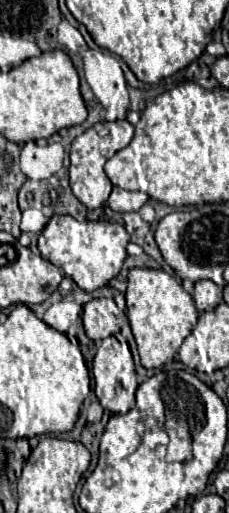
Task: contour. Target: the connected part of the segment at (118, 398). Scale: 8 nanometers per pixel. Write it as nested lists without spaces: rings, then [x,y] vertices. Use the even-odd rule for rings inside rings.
[[[114,336],[104,338],[94,356],[92,374],[96,382],[94,392],[106,410],[110,410],[112,414],[126,414],[134,406],[134,392],[138,388],[138,380],[132,353],[127,343],[118,342]]]

